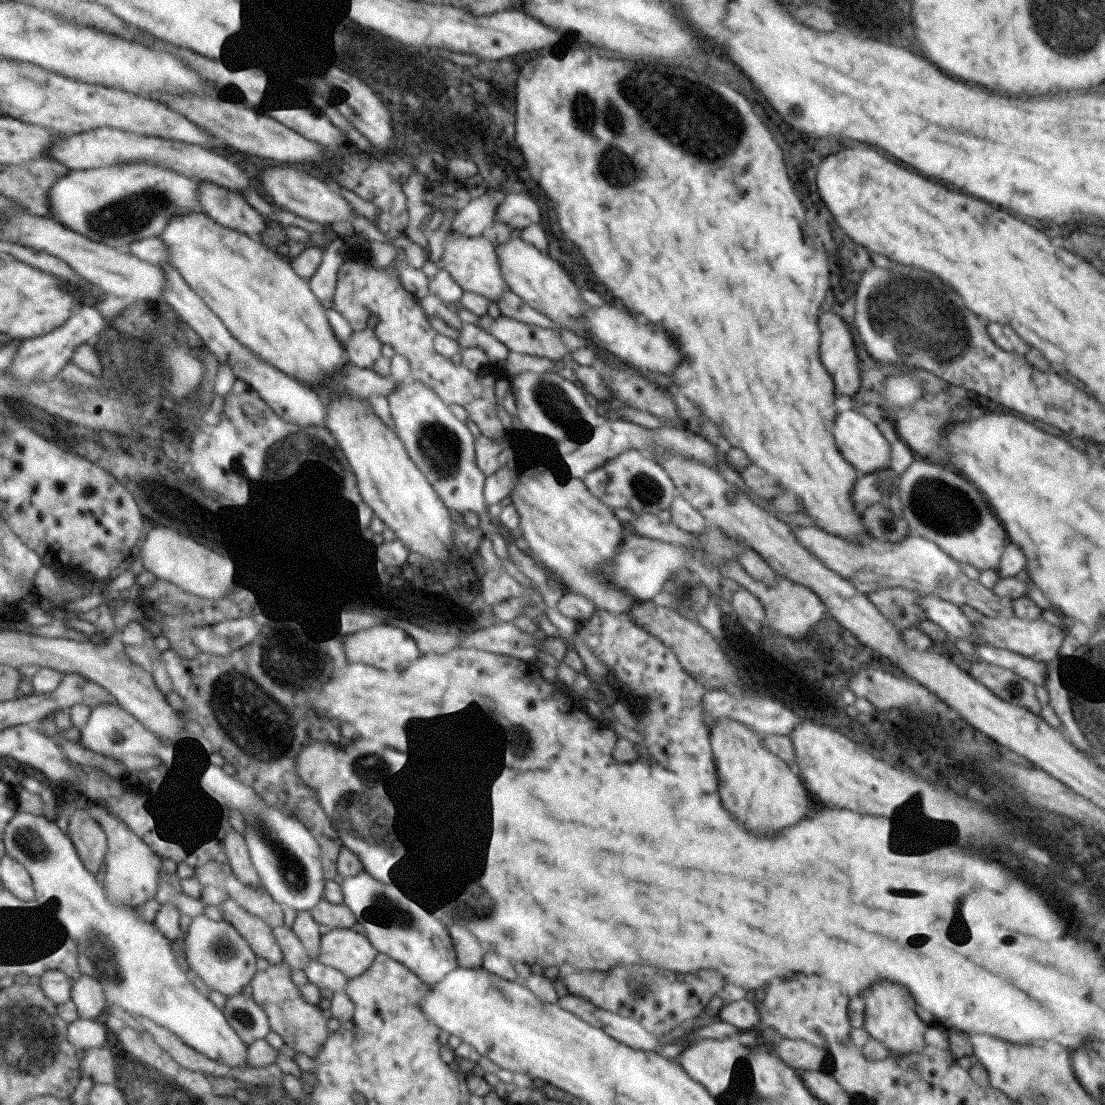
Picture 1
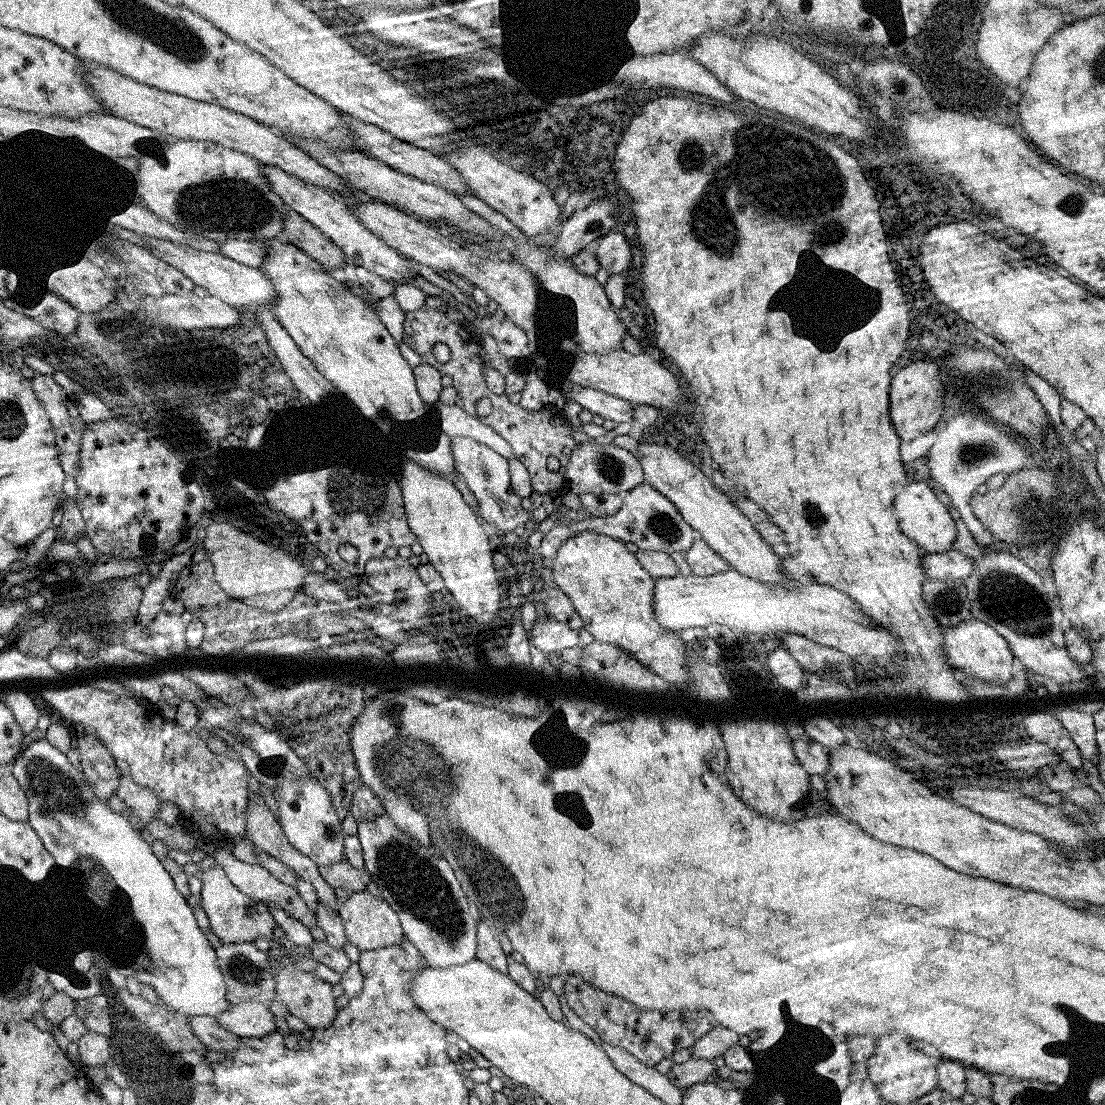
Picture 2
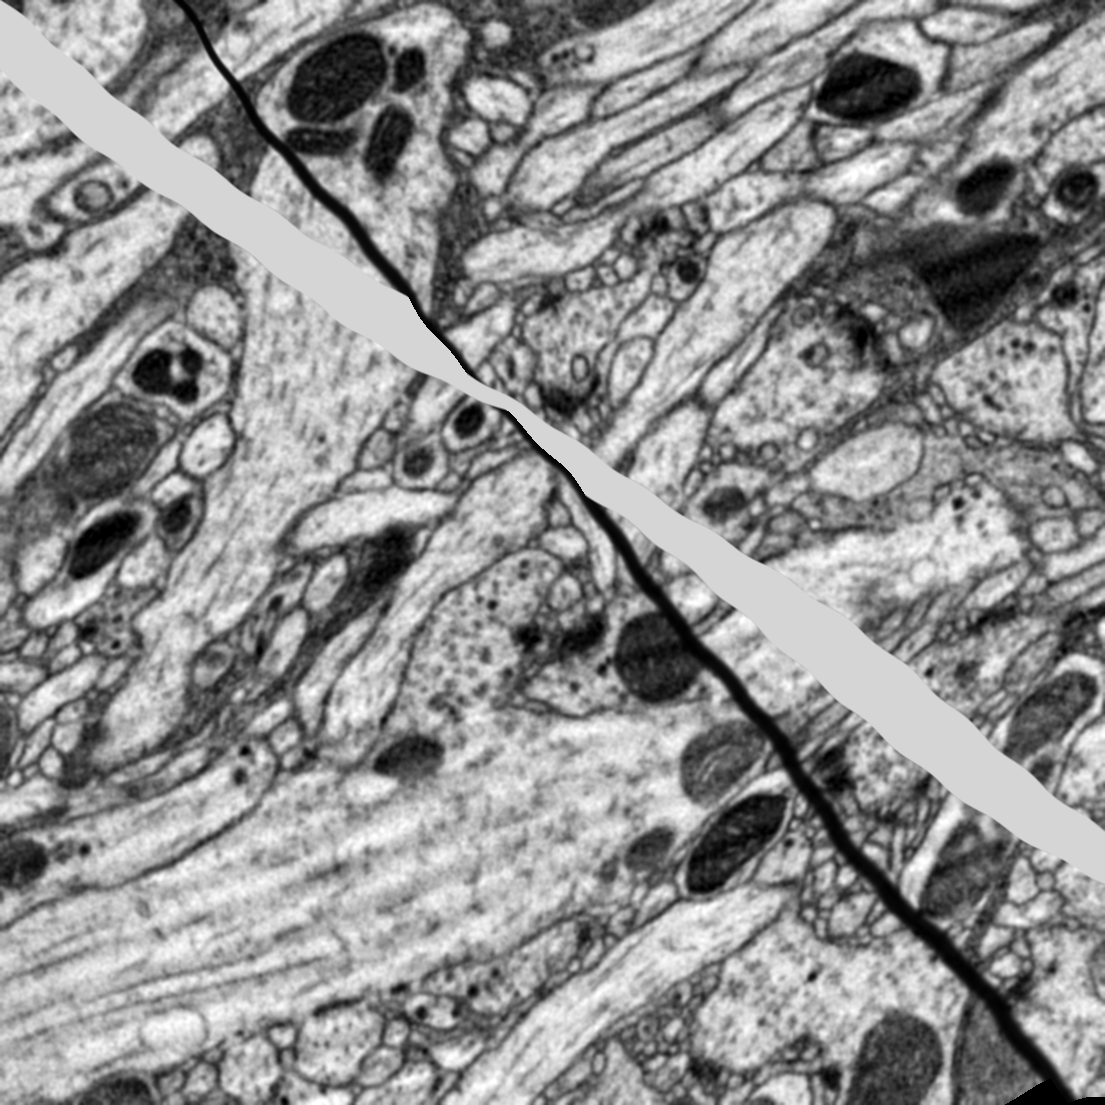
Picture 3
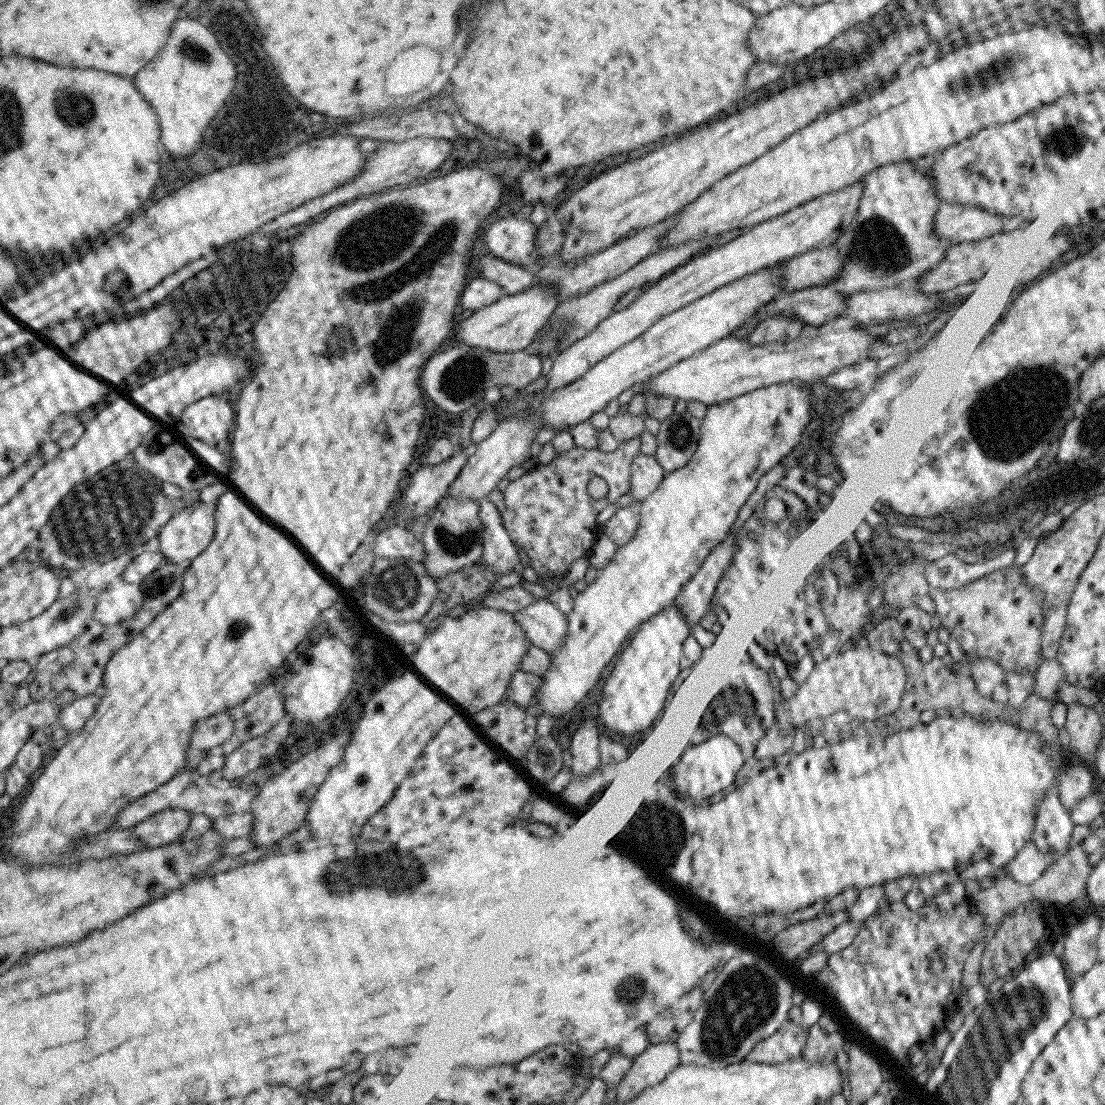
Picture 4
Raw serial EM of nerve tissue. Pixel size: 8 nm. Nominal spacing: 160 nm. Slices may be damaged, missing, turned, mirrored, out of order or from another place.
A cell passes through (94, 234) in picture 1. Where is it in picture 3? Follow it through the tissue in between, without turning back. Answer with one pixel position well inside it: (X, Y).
(883, 71)

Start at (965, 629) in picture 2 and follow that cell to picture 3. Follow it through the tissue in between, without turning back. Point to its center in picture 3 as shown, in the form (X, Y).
(144, 566)

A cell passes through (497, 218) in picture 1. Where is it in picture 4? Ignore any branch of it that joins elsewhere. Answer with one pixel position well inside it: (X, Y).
(478, 294)

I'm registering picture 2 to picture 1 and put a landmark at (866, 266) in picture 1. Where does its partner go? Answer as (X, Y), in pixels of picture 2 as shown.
(945, 330)

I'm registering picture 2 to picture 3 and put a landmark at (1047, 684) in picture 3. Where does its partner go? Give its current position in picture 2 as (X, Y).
(82, 778)

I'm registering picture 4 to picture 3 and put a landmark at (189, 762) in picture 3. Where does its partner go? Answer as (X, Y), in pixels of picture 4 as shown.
(156, 823)

